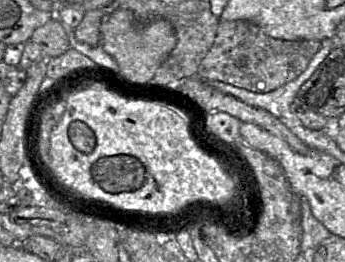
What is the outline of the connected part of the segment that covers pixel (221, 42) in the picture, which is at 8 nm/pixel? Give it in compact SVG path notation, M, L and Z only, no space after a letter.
M220 20L213 45L200 62L197 77L221 81L255 93L267 93L297 78L321 48L321 41L287 41L268 36L246 20Z

